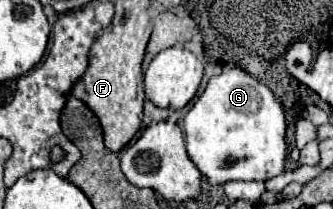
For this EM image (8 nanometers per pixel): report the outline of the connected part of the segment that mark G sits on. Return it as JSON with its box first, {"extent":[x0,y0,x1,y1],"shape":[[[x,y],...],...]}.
{"extent":[183,66,287,186],"shape":[[[233,66],[209,80],[205,92],[185,114],[183,124],[187,156],[211,186],[233,180],[252,181],[247,178],[249,172],[237,172],[237,168],[245,168],[255,160],[267,160],[269,170],[261,174],[261,180],[256,181],[265,182],[284,172],[287,122],[283,108],[265,84],[249,76],[239,66]]]}

